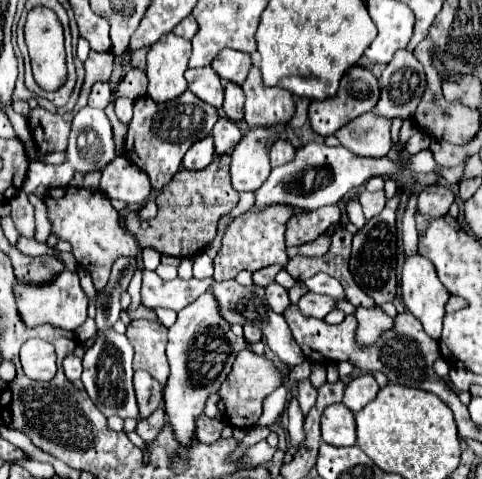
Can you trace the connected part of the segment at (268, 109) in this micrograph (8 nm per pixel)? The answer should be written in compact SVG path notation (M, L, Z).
M252 66L246 82L242 84L246 96L246 116L250 128L254 126L274 126L288 124L294 116L294 98L288 90L278 90L278 86L268 88L260 78L260 68Z

